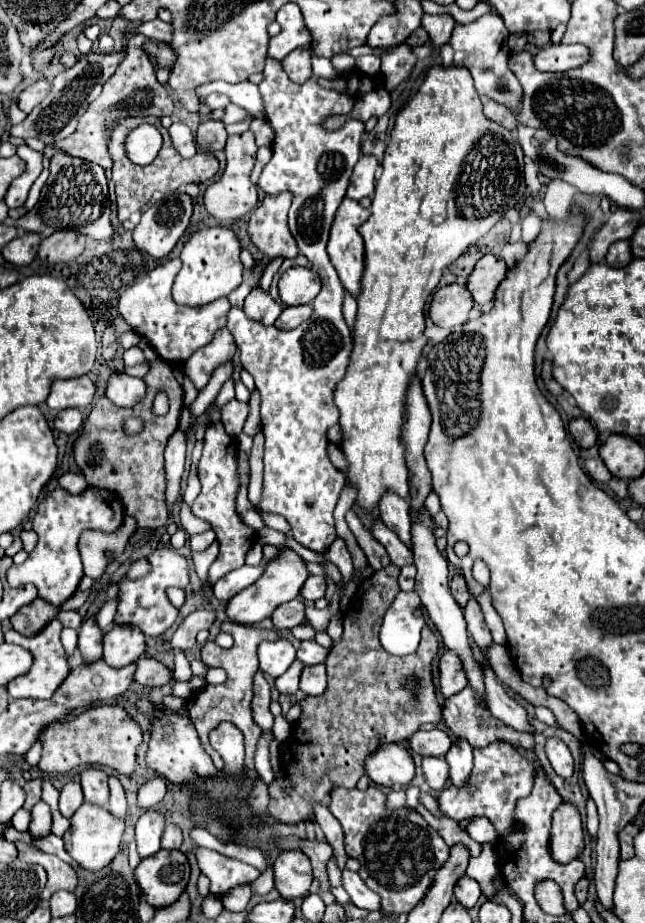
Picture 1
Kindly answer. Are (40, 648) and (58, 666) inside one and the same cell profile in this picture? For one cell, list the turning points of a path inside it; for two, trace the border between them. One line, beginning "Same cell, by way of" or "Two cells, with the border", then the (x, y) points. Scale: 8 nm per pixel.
Same cell, by way of (52, 656)

